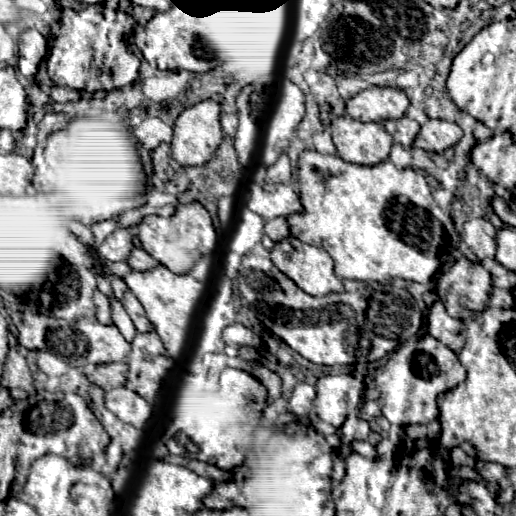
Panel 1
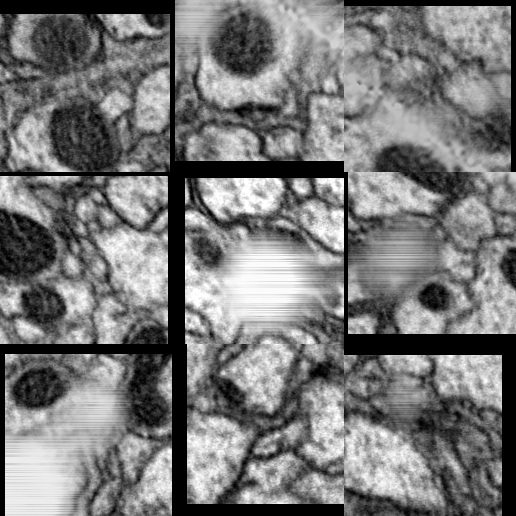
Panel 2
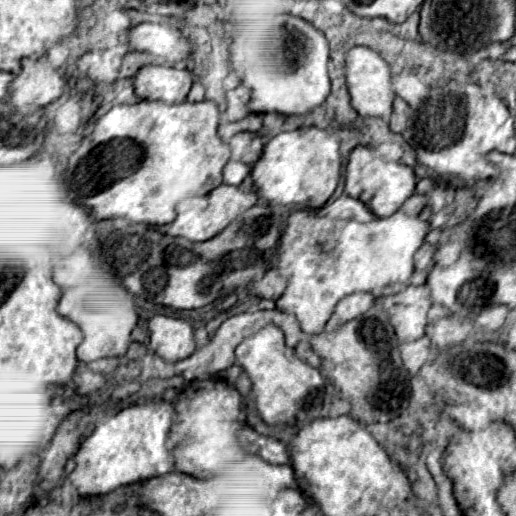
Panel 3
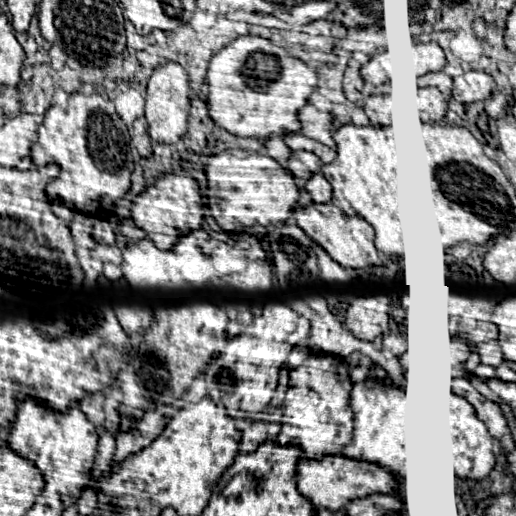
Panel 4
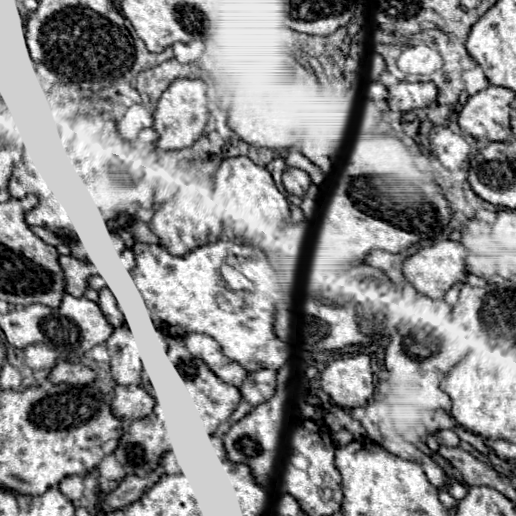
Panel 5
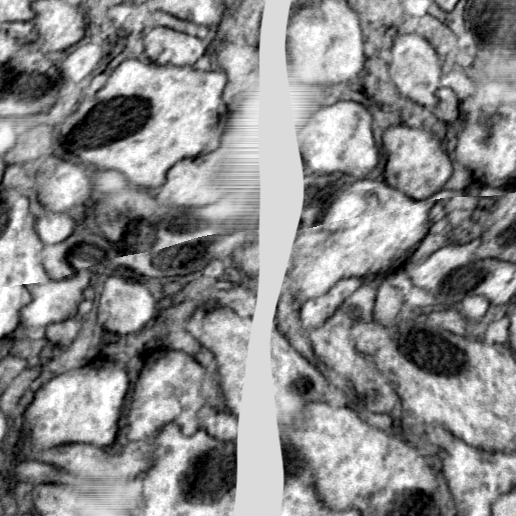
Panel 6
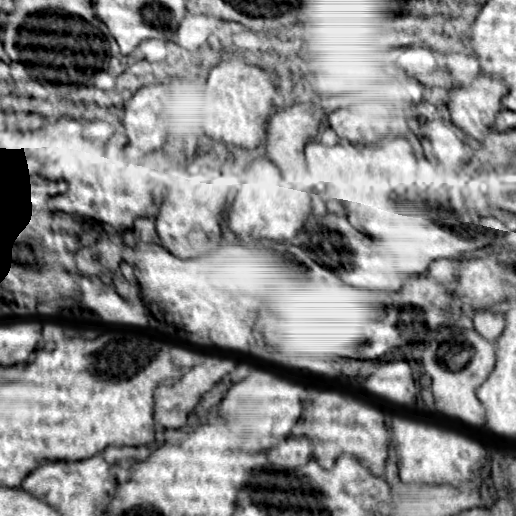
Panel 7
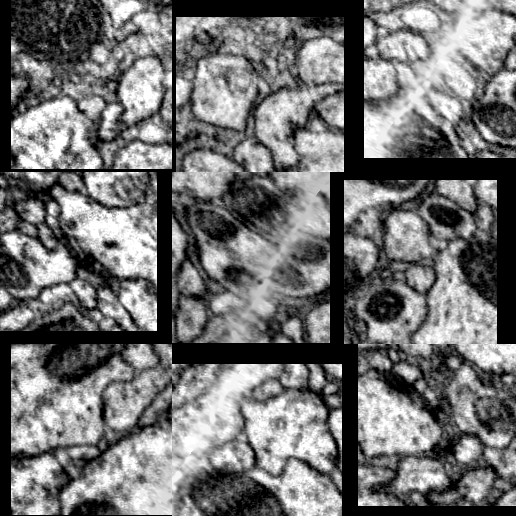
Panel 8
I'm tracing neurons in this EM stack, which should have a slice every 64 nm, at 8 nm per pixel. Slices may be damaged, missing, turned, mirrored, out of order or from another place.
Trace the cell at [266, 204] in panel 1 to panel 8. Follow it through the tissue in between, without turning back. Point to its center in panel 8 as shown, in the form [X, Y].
[252, 154]

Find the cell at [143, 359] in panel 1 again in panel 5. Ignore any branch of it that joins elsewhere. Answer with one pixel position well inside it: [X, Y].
[128, 352]

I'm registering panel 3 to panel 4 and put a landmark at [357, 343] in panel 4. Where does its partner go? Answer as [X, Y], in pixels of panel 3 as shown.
[179, 366]

